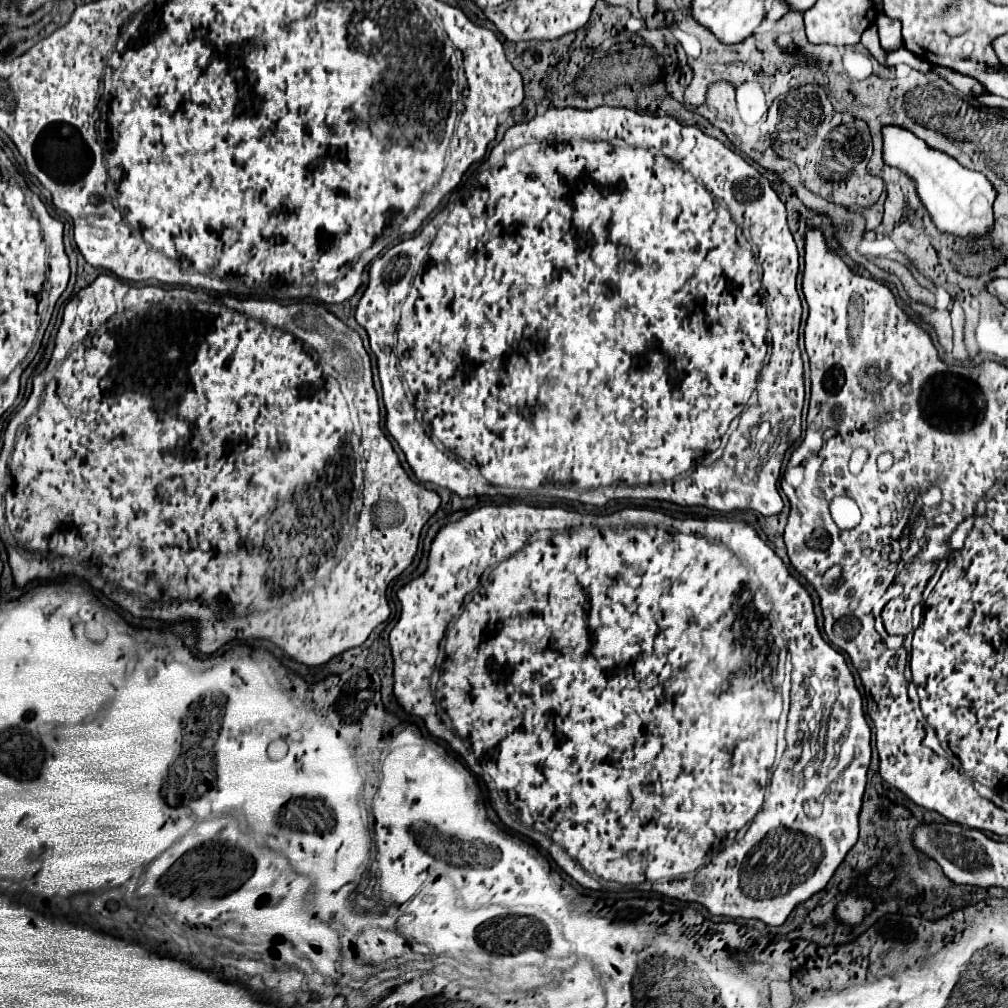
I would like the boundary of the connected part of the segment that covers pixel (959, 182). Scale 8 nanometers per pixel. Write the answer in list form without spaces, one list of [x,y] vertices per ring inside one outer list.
[[[884,127],[882,135],[884,161],[892,167],[906,171],[914,179],[918,195],[940,231],[958,237],[972,235],[974,239],[980,239],[992,229],[992,205],[998,197],[998,191],[984,173],[966,169],[954,157],[926,147],[926,143],[922,143],[916,135],[902,127]]]

